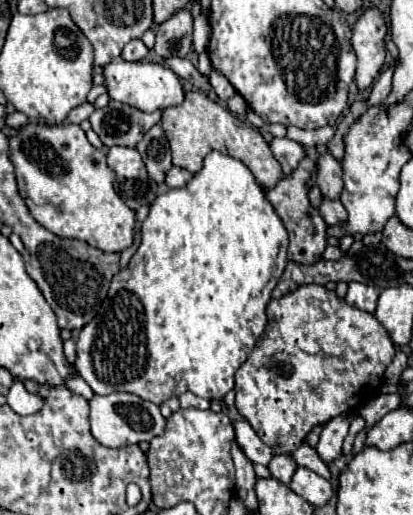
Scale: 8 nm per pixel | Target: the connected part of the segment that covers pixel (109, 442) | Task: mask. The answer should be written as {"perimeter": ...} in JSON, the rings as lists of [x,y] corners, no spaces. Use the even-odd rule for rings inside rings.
{"perimeter":[[[113,392],[107,396],[93,396],[89,400],[91,406],[91,432],[95,440],[107,448],[123,448],[129,444],[139,444],[143,440],[151,440],[155,436],[161,436],[165,430],[165,418],[159,412],[157,404],[151,404],[135,394],[127,392]]]}

